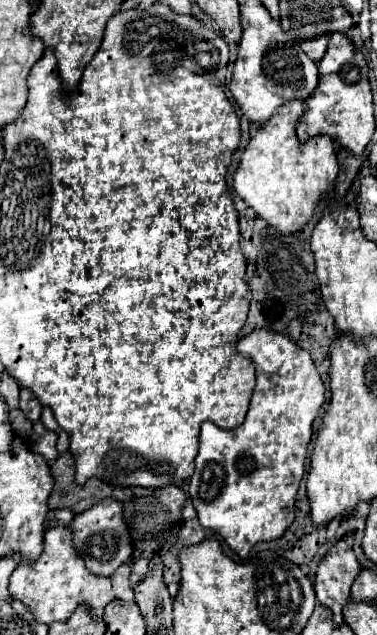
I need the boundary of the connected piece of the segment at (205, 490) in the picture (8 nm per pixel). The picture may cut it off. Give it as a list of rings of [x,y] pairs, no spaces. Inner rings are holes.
[[[255,329],[237,343],[237,351],[251,357],[257,367],[257,385],[249,403],[249,411],[243,425],[231,431],[225,431],[215,423],[201,425],[199,453],[195,457],[197,467],[191,475],[189,499],[201,525],[219,533],[239,557],[247,557],[255,543],[279,539],[295,519],[295,495],[308,459],[313,421],[325,403],[325,387],[311,361],[311,355],[281,333]]]

